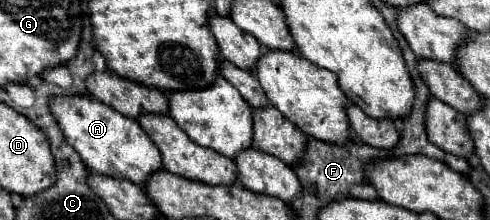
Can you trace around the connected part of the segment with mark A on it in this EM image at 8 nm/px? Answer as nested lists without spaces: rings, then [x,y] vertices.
[[[55,97],[51,101],[51,111],[65,133],[69,145],[81,155],[93,173],[101,173],[115,179],[129,179],[133,183],[147,183],[151,171],[161,171],[161,153],[155,143],[147,137],[135,119],[129,119],[115,111],[113,107],[93,99],[93,97]]]

